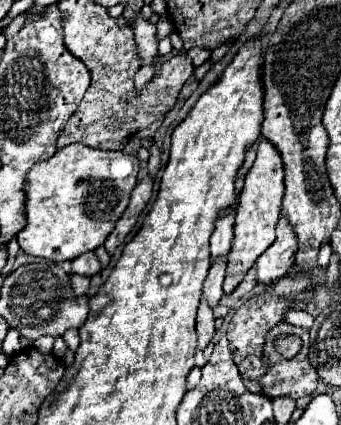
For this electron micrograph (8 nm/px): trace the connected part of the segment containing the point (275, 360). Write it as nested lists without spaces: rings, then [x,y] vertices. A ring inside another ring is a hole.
[[[285,322],[283,324],[277,324],[269,330],[269,336],[271,338],[277,338],[279,334],[297,334],[303,338],[303,346],[301,346],[301,354],[297,354],[295,358],[291,360],[285,360],[281,358],[275,350],[273,350],[273,340],[269,340],[267,344],[263,344],[263,356],[265,360],[271,364],[267,368],[267,372],[259,378],[259,384],[263,388],[263,394],[269,396],[269,398],[277,398],[277,396],[289,396],[293,400],[301,398],[301,396],[307,396],[307,394],[313,394],[317,384],[319,384],[319,378],[317,378],[317,372],[313,370],[313,366],[309,364],[307,360],[307,352],[309,352],[309,330],[303,330],[303,328],[293,328],[293,326],[287,326]]]

